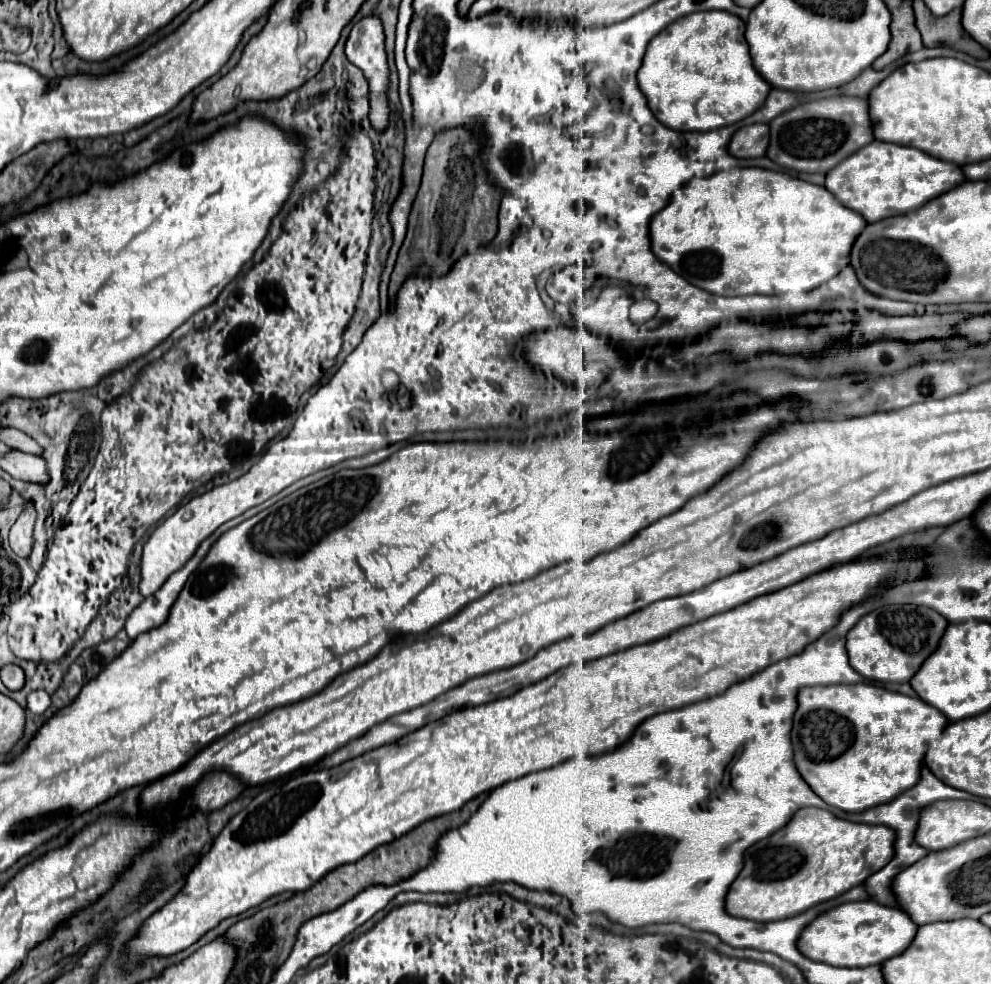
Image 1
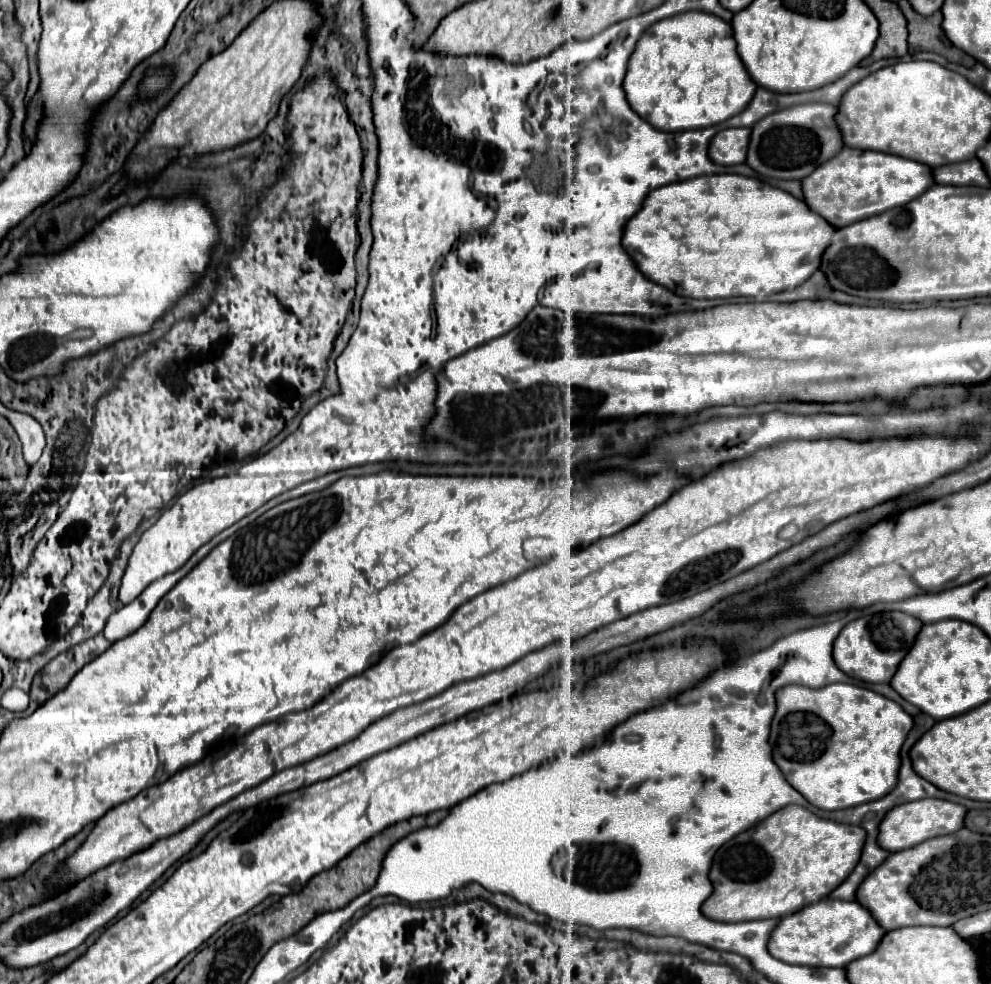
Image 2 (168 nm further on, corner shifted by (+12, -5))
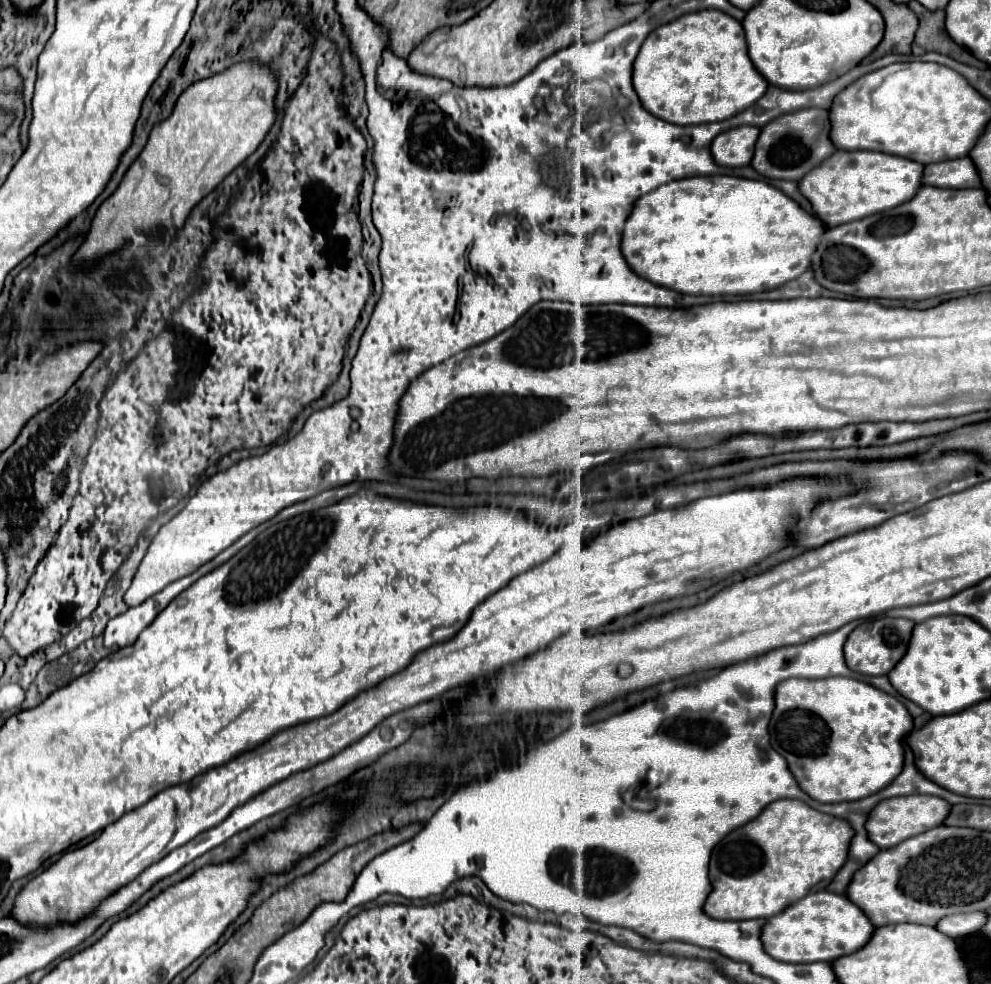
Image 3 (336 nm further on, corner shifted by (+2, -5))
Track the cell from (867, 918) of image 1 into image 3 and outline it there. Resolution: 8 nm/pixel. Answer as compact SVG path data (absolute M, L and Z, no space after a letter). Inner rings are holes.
M828 889L808 893L786 911L770 917L762 931L760 941L764 945L764 951L778 959L788 963L814 963L814 961L834 961L842 955L850 955L852 951L858 951L868 943L872 937L874 925L868 921L868 917L848 901L846 895L832 893Z

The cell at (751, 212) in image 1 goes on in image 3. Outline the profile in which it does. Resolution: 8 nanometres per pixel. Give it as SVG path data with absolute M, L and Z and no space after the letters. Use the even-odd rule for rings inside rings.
M706 175L706 177L688 177L688 179L676 179L672 183L664 183L660 185L656 191L650 191L648 195L642 195L634 205L632 211L624 223L622 229L622 241L620 241L620 249L622 255L628 263L628 267L638 273L640 277L680 291L680 293L690 293L690 295L748 295L748 293L758 293L758 291L768 291L768 289L776 289L782 287L784 283L796 279L798 275L802 275L804 271L810 269L810 255L816 251L818 239L822 235L824 227L818 219L814 219L812 215L808 215L796 201L792 201L788 195L784 195L780 189L768 185L766 181L752 181L752 179L744 179L744 177L730 177L730 175Z

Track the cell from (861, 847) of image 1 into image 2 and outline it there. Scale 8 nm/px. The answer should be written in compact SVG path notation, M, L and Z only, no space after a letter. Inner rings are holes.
M800 805L782 807L718 849L710 869L714 893L702 905L702 913L728 923L792 915L844 883L862 857L864 841L866 831L858 825L822 819Z

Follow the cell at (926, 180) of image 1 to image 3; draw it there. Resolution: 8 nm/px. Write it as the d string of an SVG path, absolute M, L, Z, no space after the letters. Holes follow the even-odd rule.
M834 151L798 183L816 215L828 225L856 221L910 201L922 185L924 165L878 151Z

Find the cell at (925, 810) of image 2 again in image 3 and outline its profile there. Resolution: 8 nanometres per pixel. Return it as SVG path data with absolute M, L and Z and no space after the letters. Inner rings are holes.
M904 795L904 797L892 797L892 799L884 799L880 801L868 815L866 819L866 831L872 843L876 843L880 849L890 849L918 833L924 833L932 827L942 825L942 821L946 819L950 811L950 803L946 803L940 797L932 797L932 795Z

